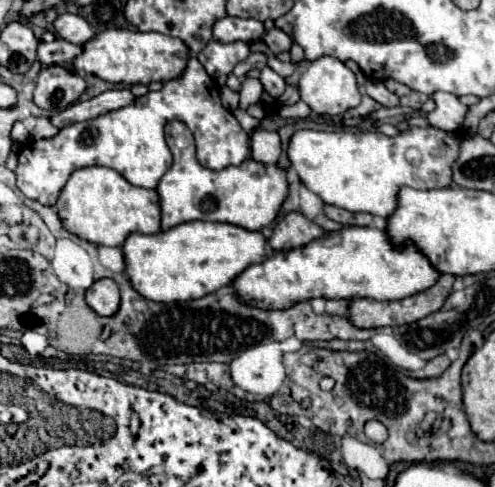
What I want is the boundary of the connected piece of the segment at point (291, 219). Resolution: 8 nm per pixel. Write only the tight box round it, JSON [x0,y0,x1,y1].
[269,212,325,252]

